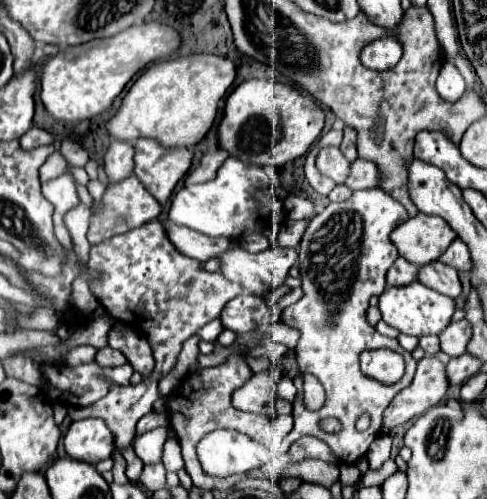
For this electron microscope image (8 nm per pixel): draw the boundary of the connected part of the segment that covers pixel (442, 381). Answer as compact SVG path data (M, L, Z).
M425 356L419 360L411 386L401 390L383 412L383 432L393 432L399 424L413 420L439 404L449 386L447 366L443 362L439 362L435 356Z

